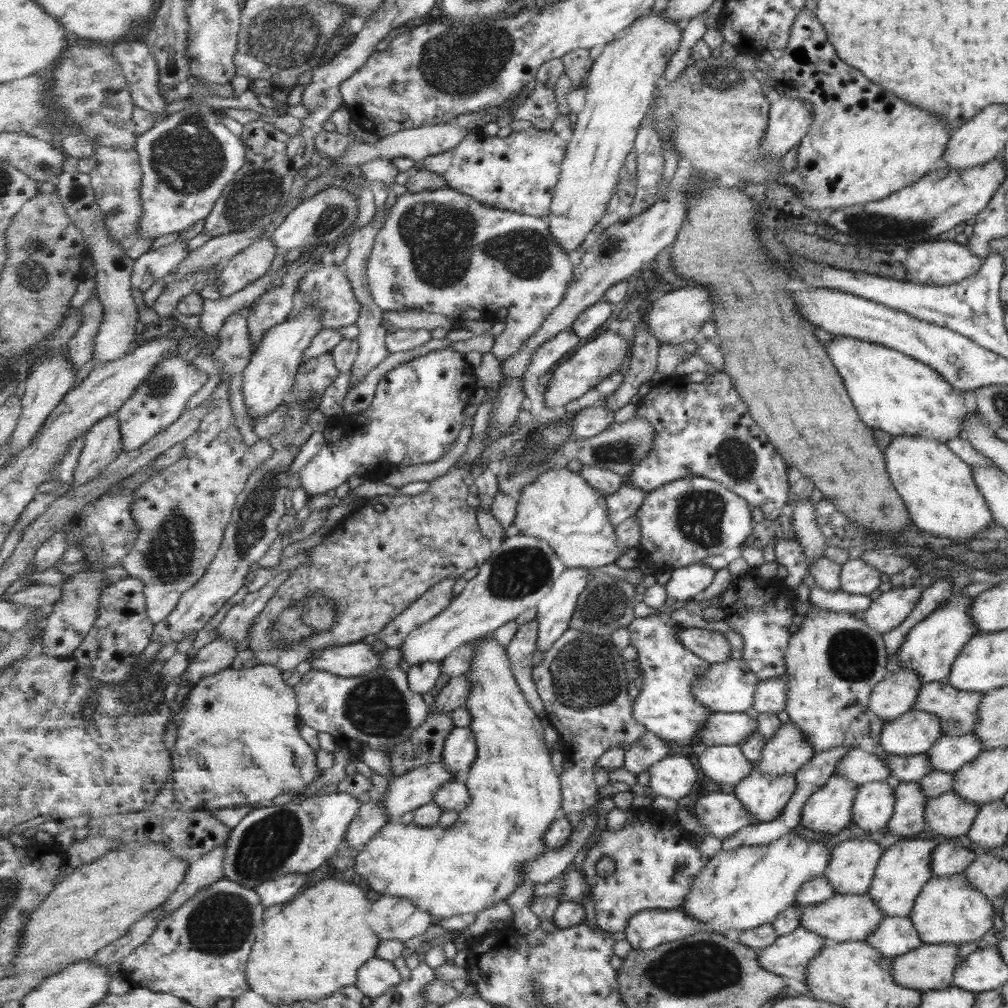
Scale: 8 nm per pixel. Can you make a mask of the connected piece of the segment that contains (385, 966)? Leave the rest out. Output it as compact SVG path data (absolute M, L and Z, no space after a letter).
M371 958L358 973L356 986L371 999L382 998L384 993L402 982L395 964L381 958Z

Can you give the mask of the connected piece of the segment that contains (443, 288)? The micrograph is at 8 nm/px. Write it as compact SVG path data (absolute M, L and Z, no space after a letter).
M450 186L439 188L439 190L425 191L419 193L405 192L396 198L396 202L390 208L391 216L387 218L385 226L379 230L377 240L375 240L374 249L368 260L367 276L370 292L374 296L375 302L382 308L384 312L393 312L393 310L407 310L415 308L425 312L435 312L435 314L443 314L452 321L457 320L486 320L491 314L499 308L507 308L507 317L505 318L506 328L497 336L492 354L501 362L507 361L509 357L519 353L519 349L523 349L523 345L527 345L527 341L539 332L543 323L547 321L547 317L551 316L559 305L566 300L567 290L570 283L574 281L573 262L567 250L563 250L563 246L559 246L559 240L555 238L551 232L550 224L547 219L536 217L535 215L521 214L519 211L503 210L499 207L487 205L479 199L473 198L471 195L462 191L452 189Z

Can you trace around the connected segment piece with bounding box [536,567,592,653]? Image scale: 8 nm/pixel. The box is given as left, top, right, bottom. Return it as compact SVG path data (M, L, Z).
M568 568L537 606L540 622L537 651L546 653L566 634L579 604L579 597L591 580L591 572L590 568Z

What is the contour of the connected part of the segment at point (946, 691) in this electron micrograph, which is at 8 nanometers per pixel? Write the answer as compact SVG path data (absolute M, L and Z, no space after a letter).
M929 681L919 686L911 709L933 713L939 717L941 734L971 733L977 718L977 706L983 693L969 693L951 687L945 681Z

